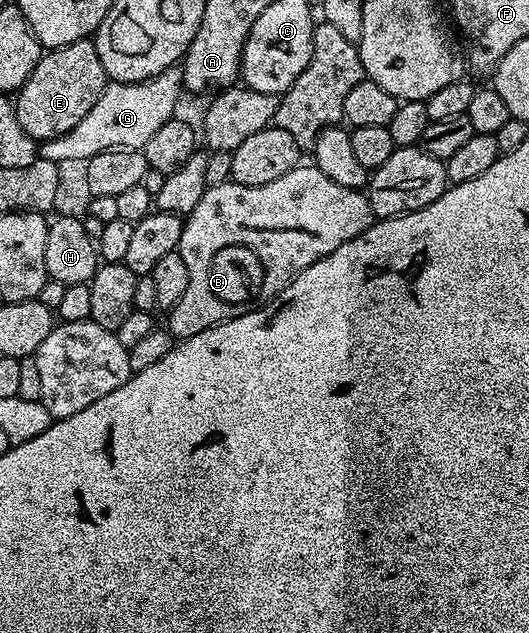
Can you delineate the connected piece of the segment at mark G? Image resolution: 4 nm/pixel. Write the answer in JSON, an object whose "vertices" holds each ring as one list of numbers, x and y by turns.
{"vertices":[[180,67,168,68,150,80,135,82,134,84,106,83,103,94,91,110,87,110,87,118,75,126,75,130,67,130,54,140,42,140,39,144,40,159,50,160,61,166,64,160,78,160,84,162,95,154,112,148,140,148,144,149,147,138,163,126,163,122,174,119,177,99,183,93]]}

